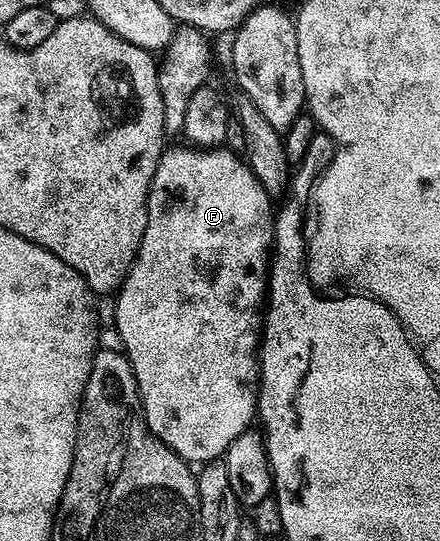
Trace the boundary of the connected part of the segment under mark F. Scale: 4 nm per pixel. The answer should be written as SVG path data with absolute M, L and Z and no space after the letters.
M170 145L162 154L155 168L153 183L149 189L149 211L147 228L139 244L137 258L125 278L117 298L117 334L121 337L123 353L129 357L131 368L135 372L137 392L141 396L141 413L150 433L160 442L167 444L175 453L190 464L216 462L224 455L225 449L237 439L244 430L254 425L257 414L257 391L259 389L259 347L263 329L263 307L267 302L267 283L271 253L269 245L273 242L273 206L274 199L259 184L255 172L245 161L228 148L194 148L192 145Z

